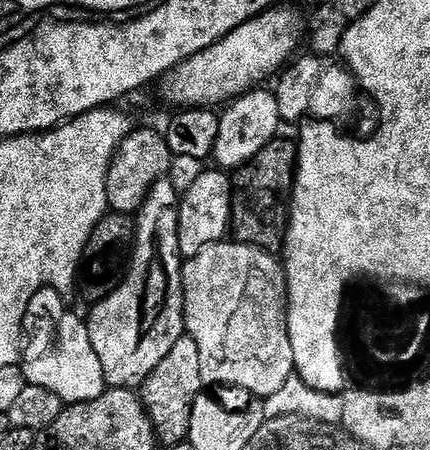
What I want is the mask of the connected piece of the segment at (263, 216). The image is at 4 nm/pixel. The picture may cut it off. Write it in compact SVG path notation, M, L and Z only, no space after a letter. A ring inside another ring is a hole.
M275 138L248 164L233 173L234 215L232 236L237 243L251 244L275 254L283 251L294 198L294 182L298 171L298 146L292 139Z

